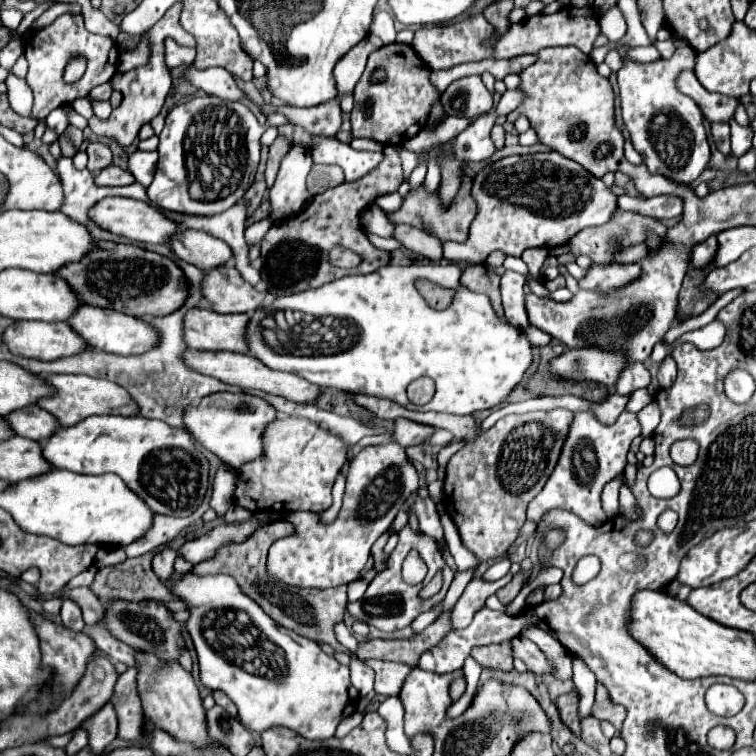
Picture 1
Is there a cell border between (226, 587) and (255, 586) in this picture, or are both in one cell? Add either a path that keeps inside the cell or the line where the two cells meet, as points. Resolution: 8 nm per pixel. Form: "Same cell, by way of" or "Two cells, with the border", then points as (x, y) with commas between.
Two cells, with the border (192, 572), (198, 576), (230, 575), (237, 581), (245, 595), (254, 599), (261, 606), (261, 609), (284, 630), (294, 631), (314, 641)

